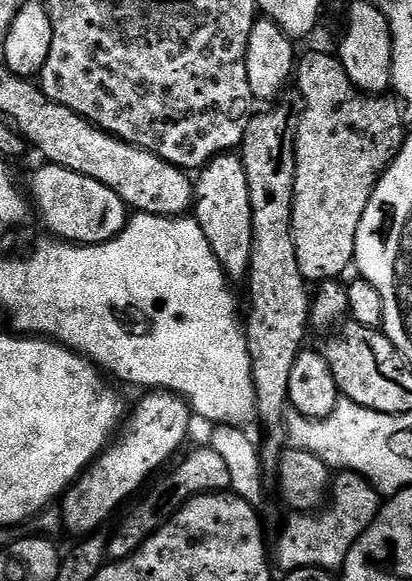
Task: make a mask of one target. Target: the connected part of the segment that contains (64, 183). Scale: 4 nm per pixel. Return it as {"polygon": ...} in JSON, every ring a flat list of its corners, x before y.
{"polygon":[[57,164,41,165,32,176,30,200,53,237,69,244,108,244,125,235,130,209,110,186]]}

